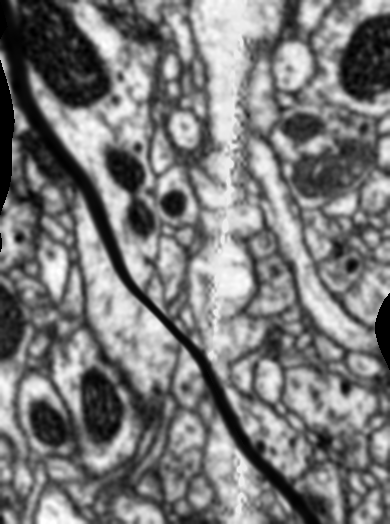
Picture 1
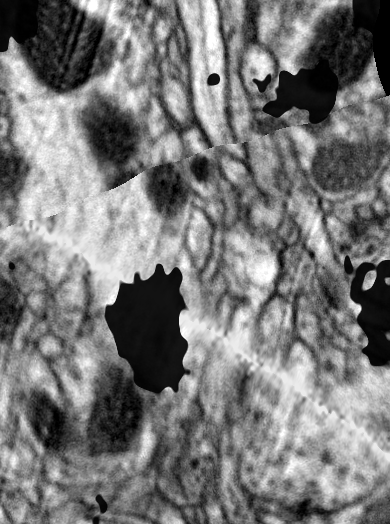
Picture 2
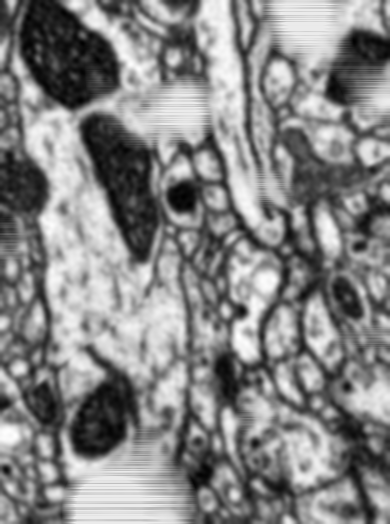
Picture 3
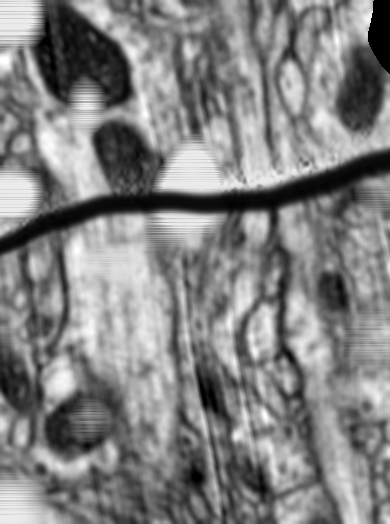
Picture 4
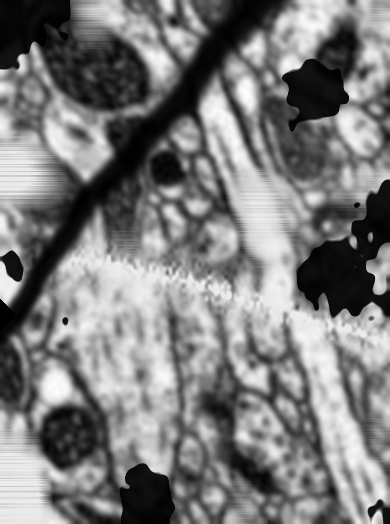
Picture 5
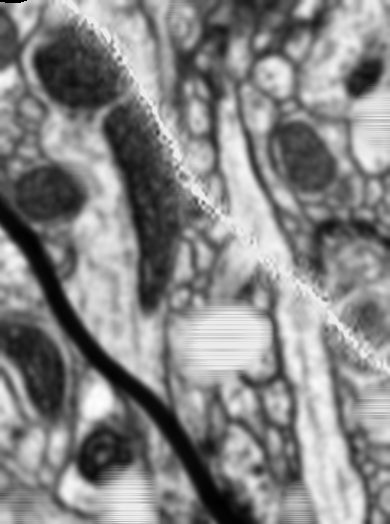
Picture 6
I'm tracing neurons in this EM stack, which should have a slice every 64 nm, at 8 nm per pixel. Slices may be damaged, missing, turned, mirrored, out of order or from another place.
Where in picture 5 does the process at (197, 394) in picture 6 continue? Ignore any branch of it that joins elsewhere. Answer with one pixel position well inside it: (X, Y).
(198, 343)

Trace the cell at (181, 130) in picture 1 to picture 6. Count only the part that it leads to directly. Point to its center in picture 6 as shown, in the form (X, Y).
(199, 116)

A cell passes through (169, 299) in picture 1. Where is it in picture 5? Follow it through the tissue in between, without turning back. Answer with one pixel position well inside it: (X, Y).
(153, 244)

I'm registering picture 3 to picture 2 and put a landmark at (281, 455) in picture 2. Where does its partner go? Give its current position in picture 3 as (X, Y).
(263, 436)

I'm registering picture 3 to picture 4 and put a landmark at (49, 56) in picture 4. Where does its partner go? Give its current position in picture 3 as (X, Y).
(40, 55)

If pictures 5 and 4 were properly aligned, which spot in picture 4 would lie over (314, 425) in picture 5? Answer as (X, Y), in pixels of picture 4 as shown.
(305, 419)

